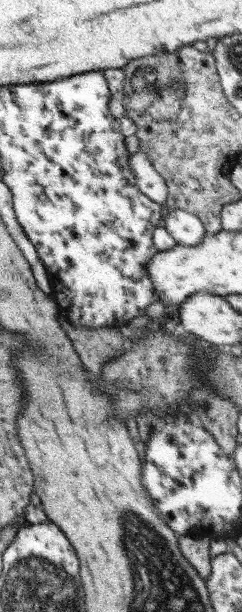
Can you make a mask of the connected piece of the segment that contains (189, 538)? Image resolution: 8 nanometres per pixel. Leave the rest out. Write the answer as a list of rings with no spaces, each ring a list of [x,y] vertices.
[[[186,534],[179,537],[182,555],[207,580],[212,574],[211,539],[196,534]]]

